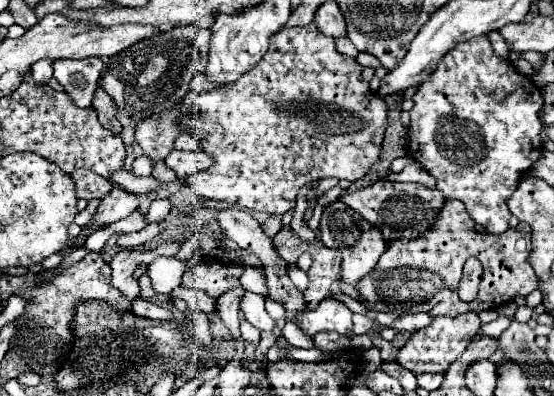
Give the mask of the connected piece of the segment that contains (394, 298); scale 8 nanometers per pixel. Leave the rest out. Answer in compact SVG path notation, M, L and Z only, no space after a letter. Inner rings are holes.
M447 201L437 223L421 237L405 243L389 243L387 251L381 255L377 267L361 279L361 287L355 287L369 309L391 311L391 313L429 313L433 317L447 315L457 317L467 311L497 309L517 295L529 295L537 289L537 275L529 263L531 253L531 229L529 223L519 223L507 229L503 235L479 233L475 221L467 213L461 201ZM469 257L481 259L483 279L479 285L479 295L475 301L465 303L459 299L457 289L463 279L463 263Z

